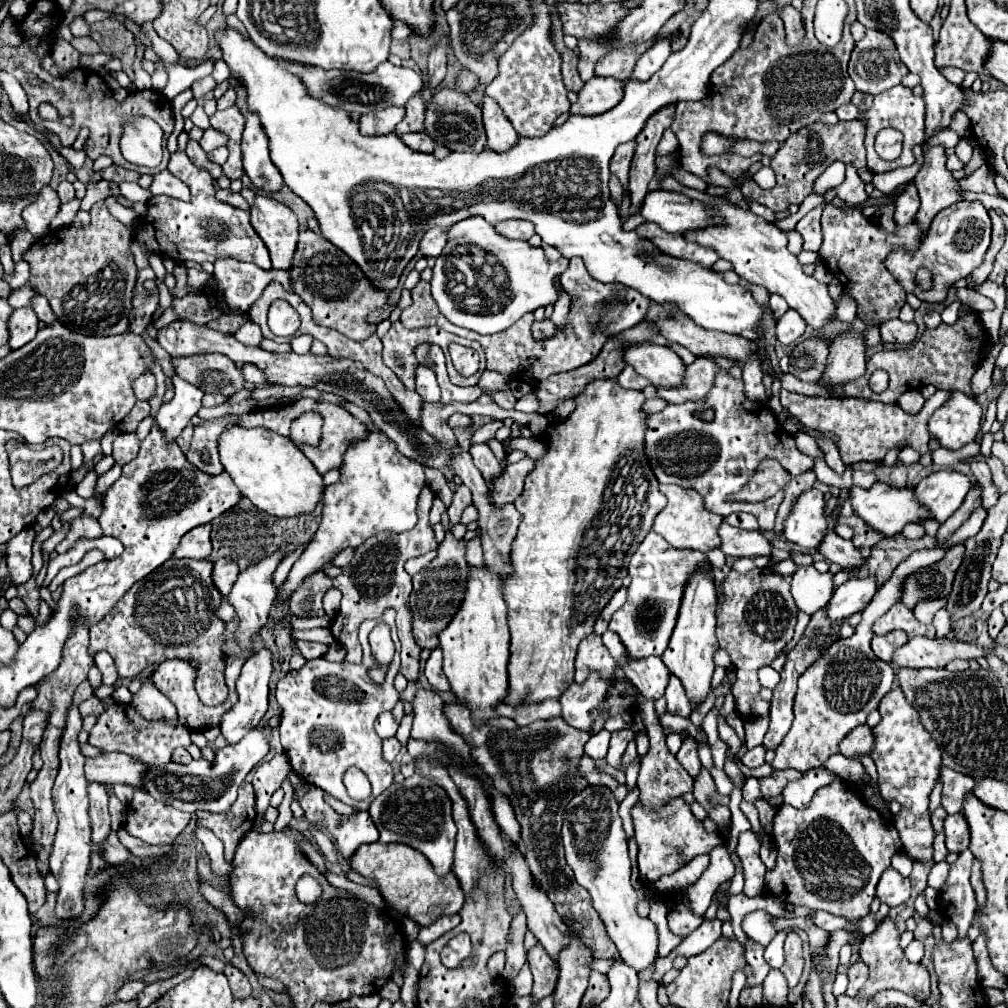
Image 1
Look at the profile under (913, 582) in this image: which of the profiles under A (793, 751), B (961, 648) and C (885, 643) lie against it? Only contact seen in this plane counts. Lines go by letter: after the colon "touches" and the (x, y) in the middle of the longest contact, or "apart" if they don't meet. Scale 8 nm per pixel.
A: touches (915, 571)
B: apart
C: apart

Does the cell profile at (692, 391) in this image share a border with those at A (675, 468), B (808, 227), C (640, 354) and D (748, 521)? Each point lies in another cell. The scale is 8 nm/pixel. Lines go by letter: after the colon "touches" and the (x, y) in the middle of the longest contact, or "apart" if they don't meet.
A: touches (700, 397)
B: apart
C: touches (676, 385)
D: apart

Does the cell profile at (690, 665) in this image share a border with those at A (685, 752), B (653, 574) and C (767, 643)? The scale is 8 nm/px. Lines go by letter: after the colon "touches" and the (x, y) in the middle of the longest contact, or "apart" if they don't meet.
A: apart
B: touches (680, 606)
C: touches (715, 618)

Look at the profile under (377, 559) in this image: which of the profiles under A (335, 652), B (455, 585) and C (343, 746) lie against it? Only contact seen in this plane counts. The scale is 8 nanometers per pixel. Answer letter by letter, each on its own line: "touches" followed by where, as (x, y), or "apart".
A: touches (343, 647)
B: touches (410, 616)
C: touches (355, 662)

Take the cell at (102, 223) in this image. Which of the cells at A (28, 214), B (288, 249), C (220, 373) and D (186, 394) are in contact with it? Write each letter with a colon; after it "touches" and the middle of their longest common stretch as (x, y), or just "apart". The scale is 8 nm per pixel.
A: touches (42, 235)
B: apart
C: apart
D: apart

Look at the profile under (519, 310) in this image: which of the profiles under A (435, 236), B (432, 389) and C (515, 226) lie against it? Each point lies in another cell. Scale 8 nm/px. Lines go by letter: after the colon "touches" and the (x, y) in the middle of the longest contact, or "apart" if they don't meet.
A: touches (445, 244)
B: apart
C: touches (508, 237)

